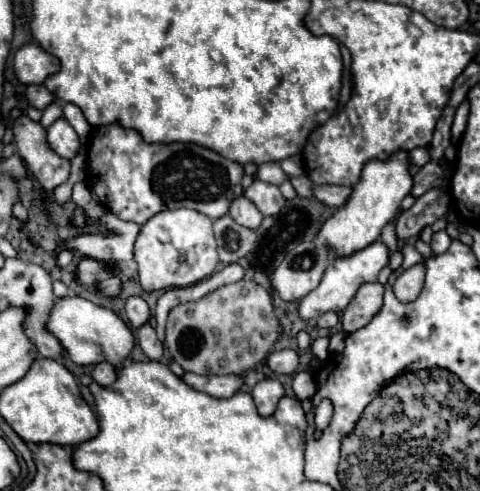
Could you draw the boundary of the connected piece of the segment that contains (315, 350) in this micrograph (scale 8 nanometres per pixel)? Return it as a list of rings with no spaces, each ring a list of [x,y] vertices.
[[[326,335],[326,337],[318,337],[318,339],[312,343],[312,355],[318,357],[320,361],[324,361],[324,359],[328,357],[328,341],[330,341],[330,337]]]

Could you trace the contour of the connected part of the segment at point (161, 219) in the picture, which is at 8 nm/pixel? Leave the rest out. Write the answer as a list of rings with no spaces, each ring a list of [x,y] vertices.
[[[186,207],[160,211],[140,227],[140,235],[134,245],[134,257],[144,291],[150,293],[168,287],[190,287],[210,277],[218,265],[212,219]]]

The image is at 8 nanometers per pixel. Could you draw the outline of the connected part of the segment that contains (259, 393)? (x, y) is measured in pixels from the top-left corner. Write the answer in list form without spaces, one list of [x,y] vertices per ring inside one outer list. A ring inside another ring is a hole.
[[[262,379],[252,389],[252,399],[262,417],[270,417],[276,411],[276,405],[282,397],[284,397],[284,387],[278,379]]]

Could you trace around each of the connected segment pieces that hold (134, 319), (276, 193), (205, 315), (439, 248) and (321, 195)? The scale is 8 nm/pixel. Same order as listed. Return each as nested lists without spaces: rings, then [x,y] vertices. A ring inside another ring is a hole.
[[[130,297],[124,305],[124,311],[126,311],[126,317],[134,329],[140,329],[142,325],[148,323],[150,309],[142,297]]]
[[[256,179],[246,191],[244,195],[248,195],[248,199],[260,209],[262,215],[278,215],[286,203],[286,199],[282,197],[280,189],[276,185],[264,183],[260,179]]]
[[[252,281],[224,285],[206,297],[178,305],[166,323],[166,345],[174,361],[196,375],[244,373],[262,361],[280,337],[280,323],[270,293]]]
[[[438,231],[438,233],[434,233],[434,237],[430,241],[430,247],[432,247],[432,251],[436,255],[440,255],[440,253],[444,253],[450,247],[450,243],[452,243],[450,235],[446,231]]]
[[[312,183],[312,197],[328,207],[340,207],[348,201],[350,187],[340,187],[340,185],[314,185]]]

